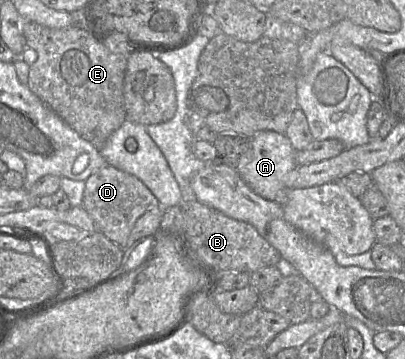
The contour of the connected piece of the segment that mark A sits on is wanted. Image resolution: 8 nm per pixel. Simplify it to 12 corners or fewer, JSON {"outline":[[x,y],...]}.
{"outline":[[258,131],[239,173],[264,199],[286,202],[298,167],[286,134]]}

